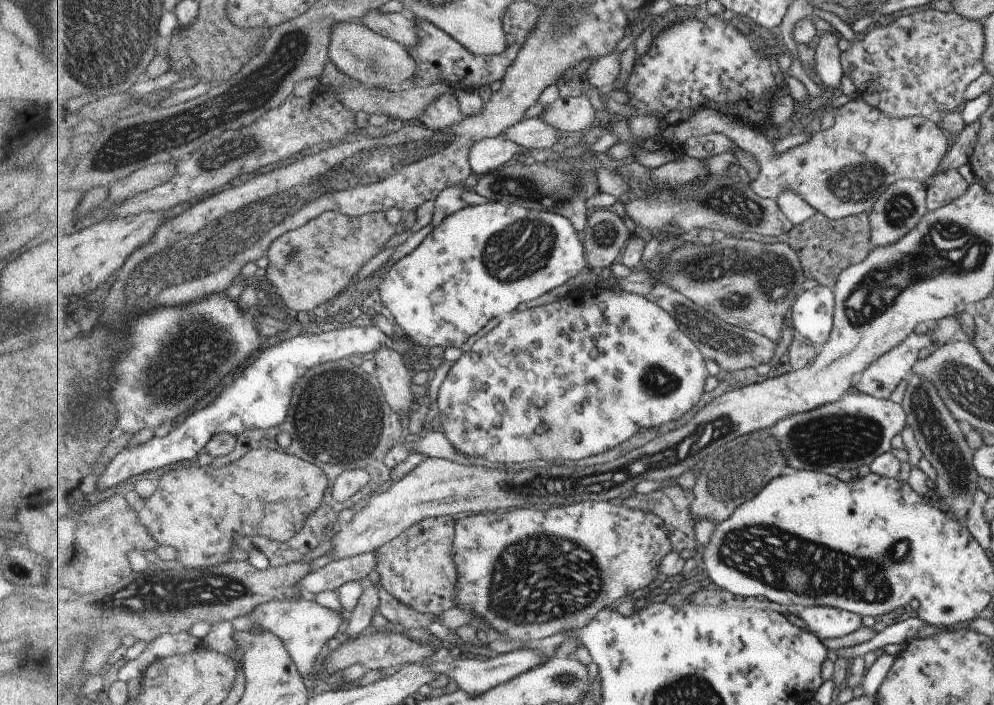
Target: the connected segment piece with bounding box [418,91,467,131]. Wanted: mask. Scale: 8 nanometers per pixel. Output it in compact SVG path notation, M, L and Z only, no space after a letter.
M445 92L441 94L431 106L429 110L421 116L418 122L430 127L431 130L445 130L451 128L465 120L467 116L461 112L459 100L455 96L455 92Z

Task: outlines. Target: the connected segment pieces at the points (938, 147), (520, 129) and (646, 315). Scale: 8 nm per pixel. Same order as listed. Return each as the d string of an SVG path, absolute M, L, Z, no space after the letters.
M856 96L833 112L835 120L831 127L815 132L808 142L785 154L779 154L774 141L767 140L751 123L741 123L717 110L703 110L687 122L669 124L659 137L667 145L681 146L689 136L723 133L757 159L759 178L750 184L751 190L762 198L771 199L777 199L783 190L793 190L833 222L869 213L879 200L879 194L899 180L923 182L929 179L947 153L946 133L927 118L889 118Z
M526 118L511 126L503 137L525 149L555 149L556 142L563 130L551 126L541 118Z
M604 289L595 292L593 296L567 296L554 303L523 312L516 311L502 318L495 328L471 346L469 352L451 365L434 406L439 411L443 433L453 447L464 455L483 458L497 464L525 464L537 460L583 460L619 446L625 440L629 440L632 434L641 431L641 428L650 429L667 424L695 408L705 392L705 382L710 376L705 366L707 360L702 349L686 334L678 320L658 303L651 302L635 292L613 292Z

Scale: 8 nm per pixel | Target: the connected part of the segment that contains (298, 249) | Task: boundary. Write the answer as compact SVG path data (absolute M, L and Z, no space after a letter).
M328 211L295 230L271 240L264 276L295 316L311 312L333 300L385 244L399 234L400 225L389 224L384 212L351 217Z

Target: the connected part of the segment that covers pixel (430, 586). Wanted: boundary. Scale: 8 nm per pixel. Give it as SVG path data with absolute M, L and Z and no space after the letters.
M445 516L423 520L377 550L376 572L380 584L399 603L430 615L439 615L458 606L459 570L454 552L456 519Z

